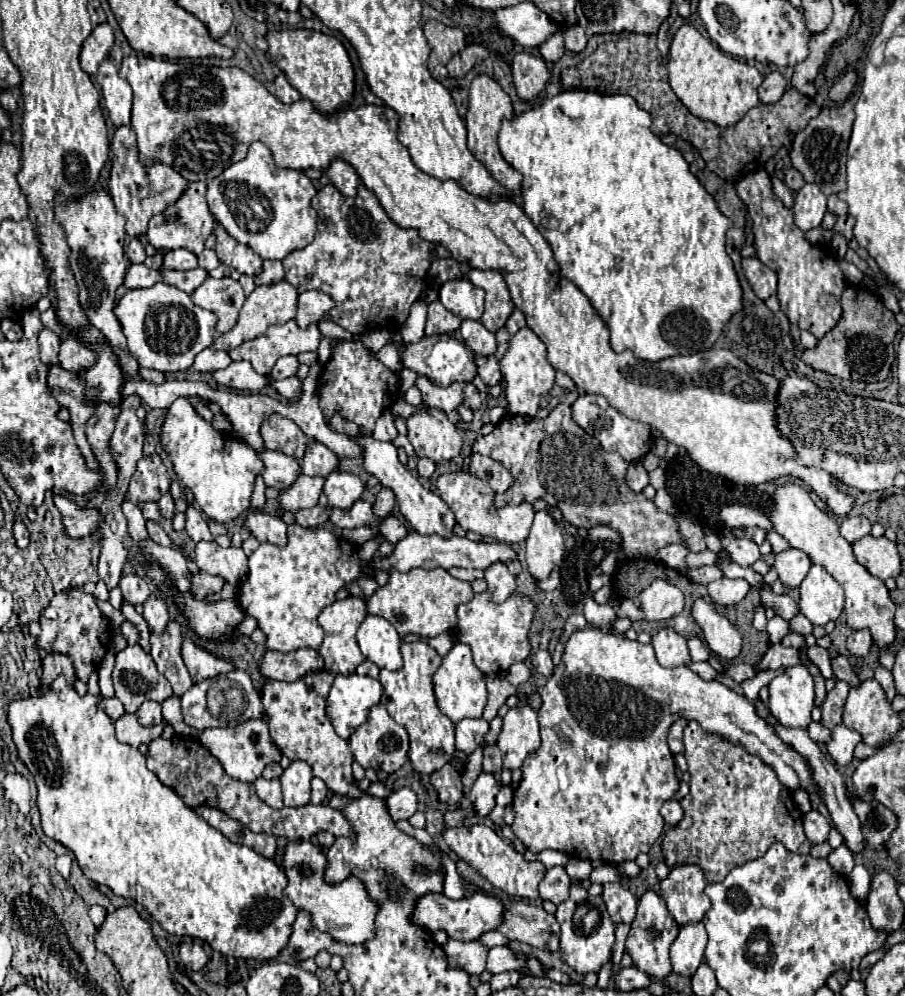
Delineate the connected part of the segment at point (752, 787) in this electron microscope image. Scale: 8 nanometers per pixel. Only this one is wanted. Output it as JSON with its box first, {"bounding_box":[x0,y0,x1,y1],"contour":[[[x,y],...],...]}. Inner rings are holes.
{"bounding_box":[663,720,811,882],"contour":[[[691,720],[685,728],[683,744],[691,774],[691,792],[681,800],[681,806],[685,810],[683,820],[673,826],[663,838],[663,856],[667,866],[697,864],[703,868],[707,882],[723,882],[735,866],[763,856],[773,842],[783,842],[785,848],[795,854],[809,852],[811,842],[803,832],[803,814],[793,802],[791,792],[783,788],[771,766],[763,764],[759,756],[751,756],[741,744],[731,744],[731,740],[723,740],[723,736],[703,732],[703,728],[699,728],[699,722],[695,720]]]}

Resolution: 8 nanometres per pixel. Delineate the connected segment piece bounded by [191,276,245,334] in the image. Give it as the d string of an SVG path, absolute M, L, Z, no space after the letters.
M207 276L205 282L195 292L191 292L191 300L199 308L215 312L219 316L217 330L225 334L237 324L241 306L245 302L245 294L241 284L233 278L215 280Z

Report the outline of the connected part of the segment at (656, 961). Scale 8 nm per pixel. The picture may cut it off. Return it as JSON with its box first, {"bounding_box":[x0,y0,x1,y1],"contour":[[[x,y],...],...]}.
{"bounding_box":[625,892,679,980],"contour":[[[645,892],[637,904],[637,916],[631,924],[631,932],[625,942],[625,950],[631,954],[633,964],[647,972],[655,980],[663,980],[671,972],[671,960],[669,960],[669,946],[677,938],[679,924],[669,914],[663,898],[655,892]]]}

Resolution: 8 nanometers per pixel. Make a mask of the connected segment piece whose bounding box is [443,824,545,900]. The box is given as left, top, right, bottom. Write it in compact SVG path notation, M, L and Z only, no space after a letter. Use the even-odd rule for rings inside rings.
M475 824L471 828L445 828L443 838L447 846L467 864L471 864L479 874L483 874L495 888L501 888L509 896L517 898L537 898L537 884L541 882L545 874L545 866L541 862L527 862L521 852L517 852L513 846L509 846L505 840L501 840L493 828L487 828L483 824Z

